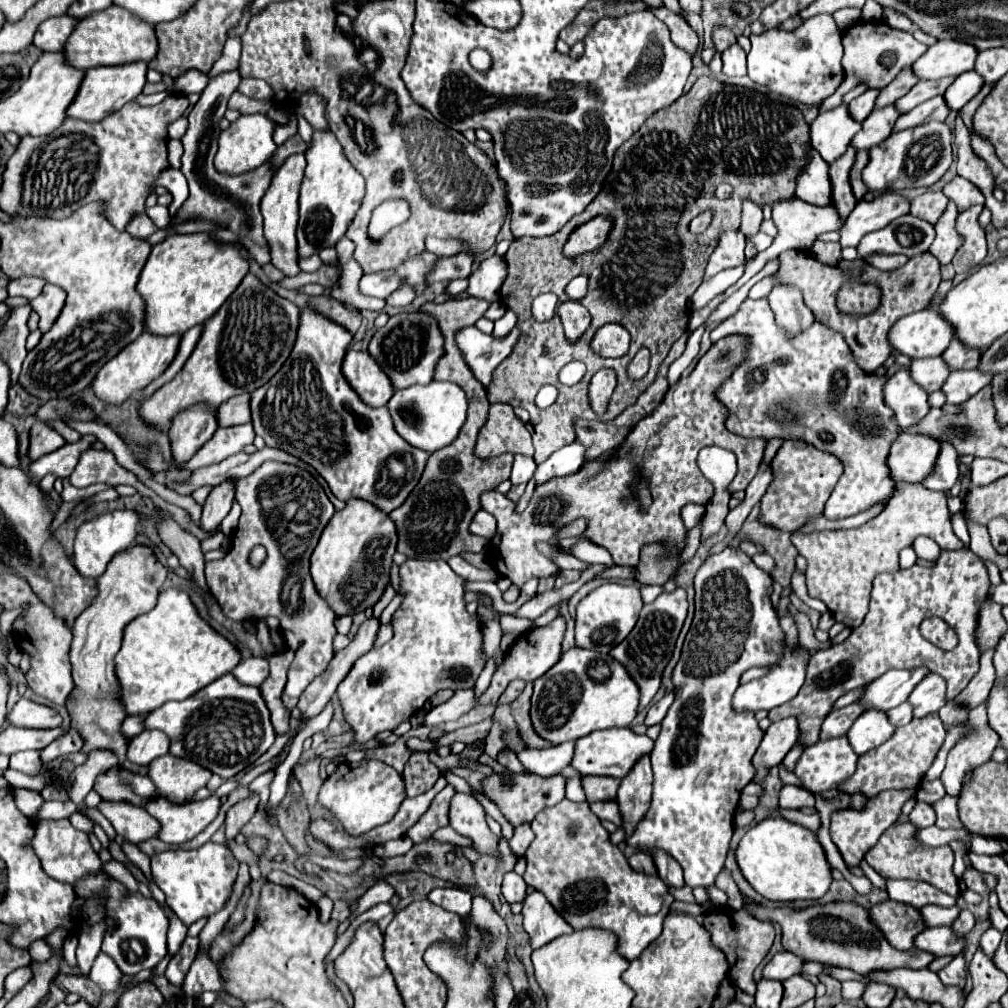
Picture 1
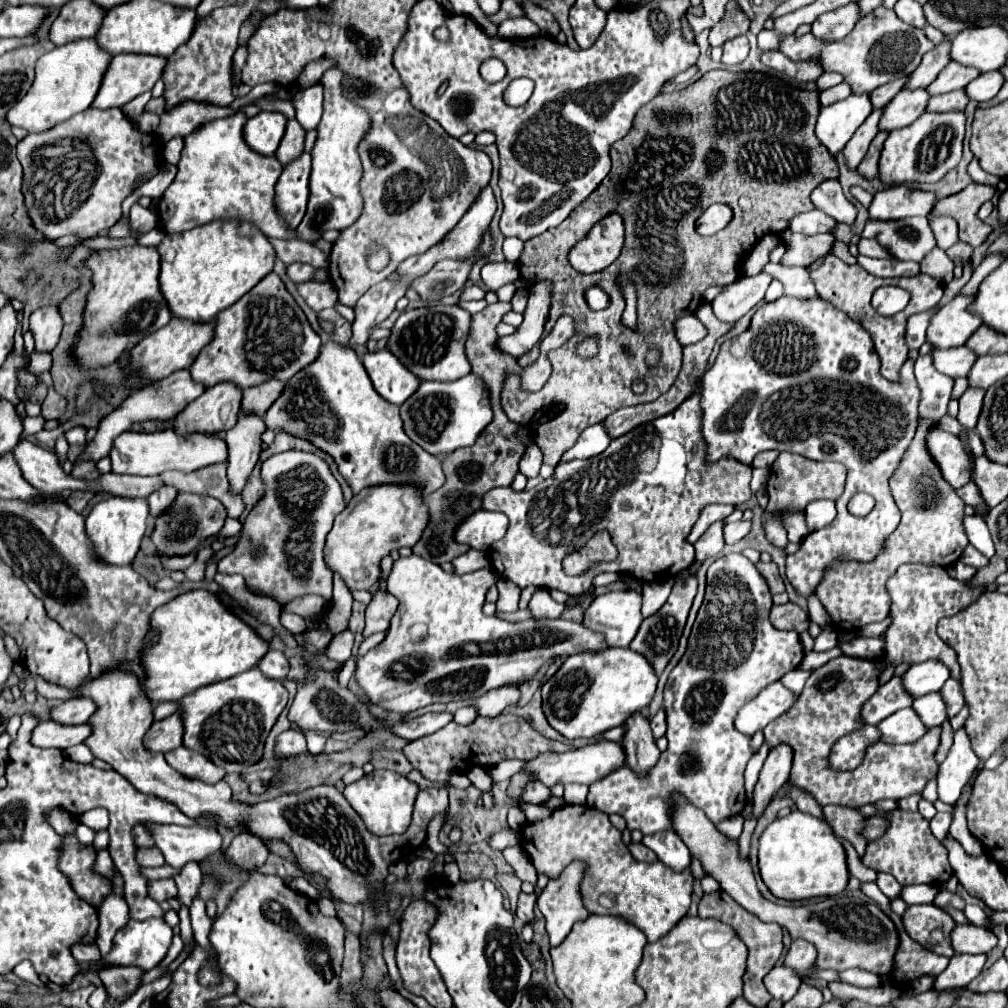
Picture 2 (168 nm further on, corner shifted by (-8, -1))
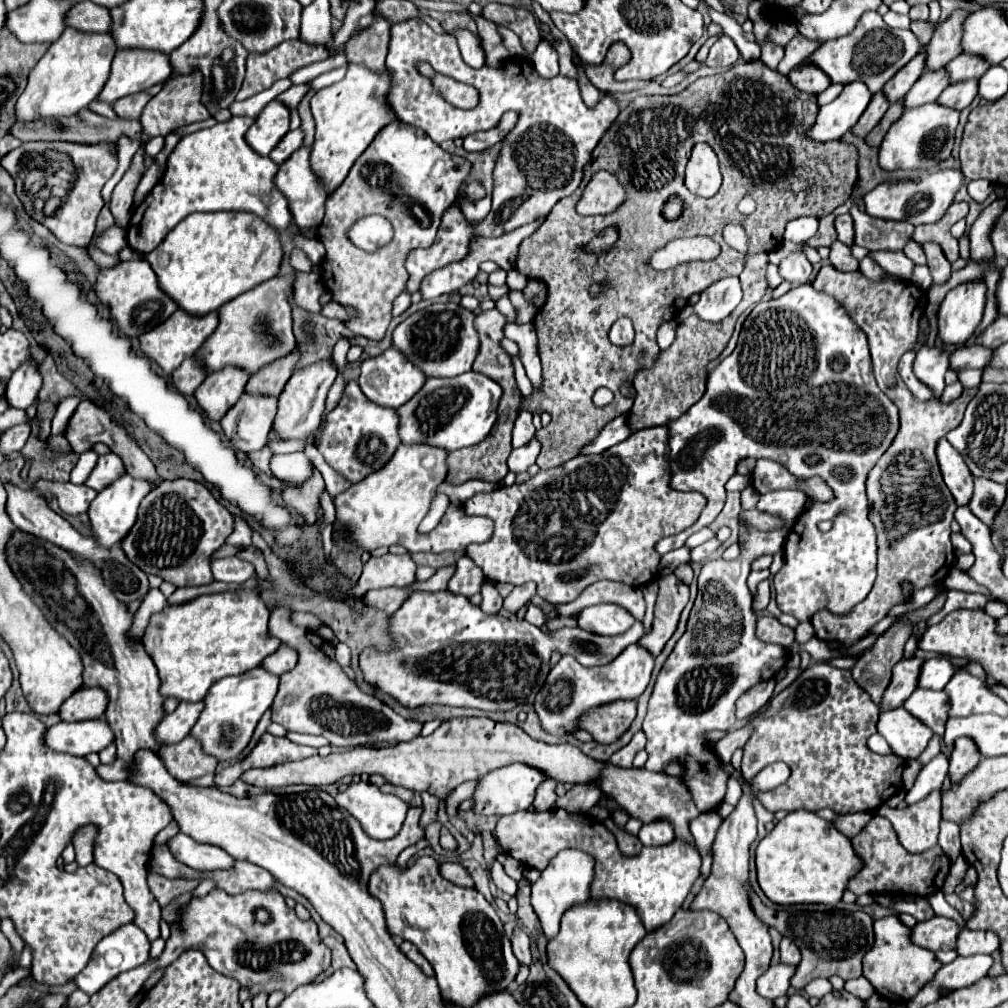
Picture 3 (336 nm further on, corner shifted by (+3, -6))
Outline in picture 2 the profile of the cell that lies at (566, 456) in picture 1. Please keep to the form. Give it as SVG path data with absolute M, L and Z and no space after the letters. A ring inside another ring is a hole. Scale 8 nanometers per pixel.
M593 424L593 426L589 426L581 434L581 438L577 440L577 444L569 452L565 452L565 458L561 462L575 460L575 458L597 456L597 454L601 454L609 446L609 442L611 442L611 436L607 434L605 424Z

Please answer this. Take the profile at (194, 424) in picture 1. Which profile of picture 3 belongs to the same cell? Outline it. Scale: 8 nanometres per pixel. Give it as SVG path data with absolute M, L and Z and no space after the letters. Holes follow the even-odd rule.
M226 367L216 373L208 373L204 383L196 389L196 401L210 421L220 421L226 409L232 409L238 397L244 393L248 373L236 367Z

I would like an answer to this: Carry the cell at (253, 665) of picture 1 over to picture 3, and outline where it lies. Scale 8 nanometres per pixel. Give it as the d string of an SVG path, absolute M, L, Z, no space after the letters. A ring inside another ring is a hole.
M280 645L278 651L274 651L270 657L266 657L262 661L262 669L266 669L268 673L274 673L274 675L282 675L290 669L294 669L296 665L296 653L294 649L286 647L286 645Z

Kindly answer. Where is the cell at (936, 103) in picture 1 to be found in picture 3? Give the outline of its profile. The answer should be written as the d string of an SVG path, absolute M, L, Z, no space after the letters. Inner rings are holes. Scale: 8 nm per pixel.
M968 79L968 81L962 81L962 83L954 83L940 93L936 103L962 111L964 107L968 107L972 103L972 99L976 97L976 91L978 91L978 79Z

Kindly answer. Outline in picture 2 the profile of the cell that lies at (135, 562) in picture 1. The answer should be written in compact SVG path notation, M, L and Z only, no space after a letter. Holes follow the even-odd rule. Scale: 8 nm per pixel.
M109 672L101 678L91 680L83 694L97 704L97 712L91 716L93 736L85 742L91 752L113 766L123 778L127 778L139 792L159 796L175 804L185 816L197 820L201 816L217 816L217 826L235 828L239 824L247 826L247 832L263 840L283 840L295 854L297 866L303 872L319 874L325 878L325 888L331 896L345 904L371 904L377 912L383 904L385 878L389 876L389 866L405 858L425 844L427 824L437 812L449 806L449 786L427 788L417 794L415 812L411 826L405 834L375 836L371 834L359 814L349 806L347 798L331 784L313 786L301 792L281 794L273 800L245 804L233 800L227 782L205 784L201 780L189 780L185 774L171 768L161 752L151 752L143 744L143 736L153 724L153 708L149 700L141 694L137 676L125 672Z

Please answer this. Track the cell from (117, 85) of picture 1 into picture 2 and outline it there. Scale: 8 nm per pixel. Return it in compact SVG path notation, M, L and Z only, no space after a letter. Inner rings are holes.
M121 54L113 56L93 108L119 108L135 96L151 90L163 76L167 58Z

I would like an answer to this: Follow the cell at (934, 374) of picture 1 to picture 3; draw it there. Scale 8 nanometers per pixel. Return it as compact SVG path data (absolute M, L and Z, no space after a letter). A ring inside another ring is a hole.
M960 345L950 353L950 369L964 371L964 369L982 369L990 361L992 349L986 349L982 345Z

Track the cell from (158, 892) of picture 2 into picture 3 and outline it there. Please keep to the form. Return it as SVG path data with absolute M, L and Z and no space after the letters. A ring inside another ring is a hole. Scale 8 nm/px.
M158 873L148 875L148 887L160 907L166 907L170 901L178 899L182 893L192 891L200 881L188 881L188 879L166 879Z

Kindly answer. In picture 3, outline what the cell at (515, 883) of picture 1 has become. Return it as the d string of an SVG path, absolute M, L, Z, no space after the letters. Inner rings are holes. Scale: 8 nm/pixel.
M516 927L512 933L512 949L522 965L530 965L530 939L522 927Z

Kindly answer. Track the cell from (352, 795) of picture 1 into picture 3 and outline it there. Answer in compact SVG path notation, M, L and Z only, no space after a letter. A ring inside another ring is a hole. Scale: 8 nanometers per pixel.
M358 781L344 793L336 795L340 807L356 817L366 835L374 839L392 839L406 817L408 805L390 793L382 793L376 785Z

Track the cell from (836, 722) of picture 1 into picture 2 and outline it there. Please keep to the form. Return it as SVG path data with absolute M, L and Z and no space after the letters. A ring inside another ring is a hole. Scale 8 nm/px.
M893 676L887 684L879 686L879 690L869 698L865 708L861 710L861 720L865 724L879 724L889 714L909 708L913 704L913 696L903 688L901 676Z

